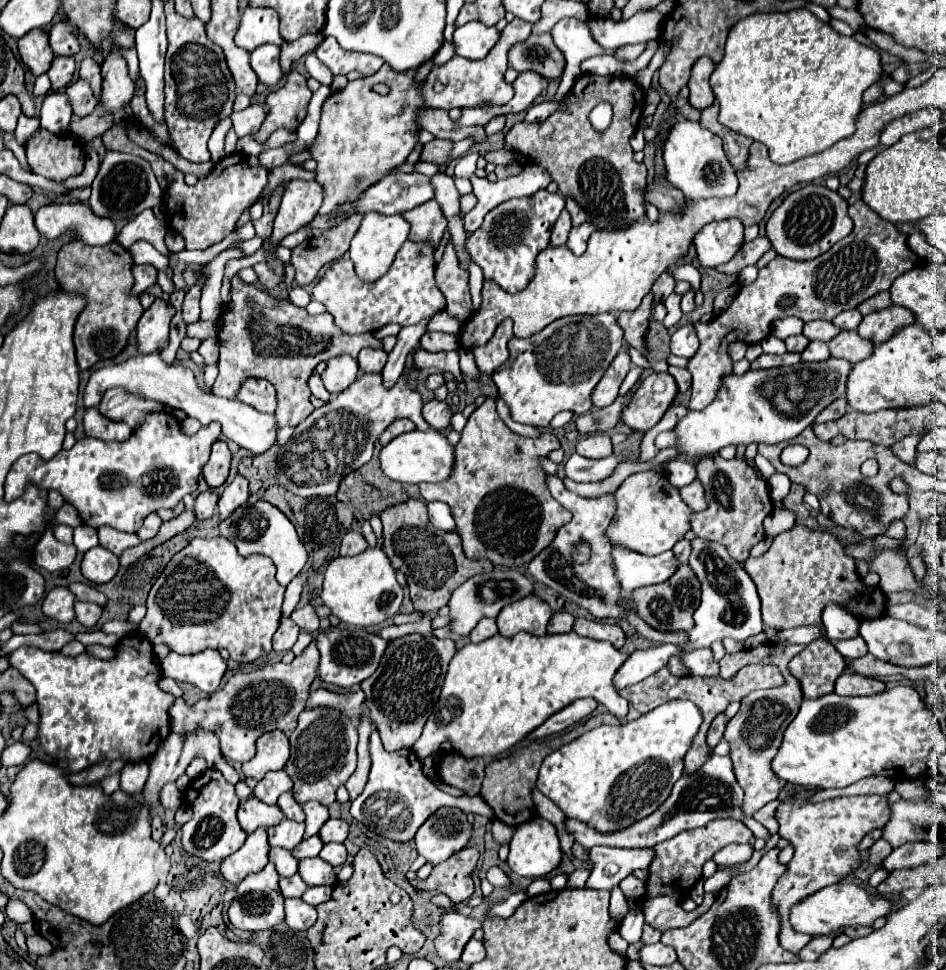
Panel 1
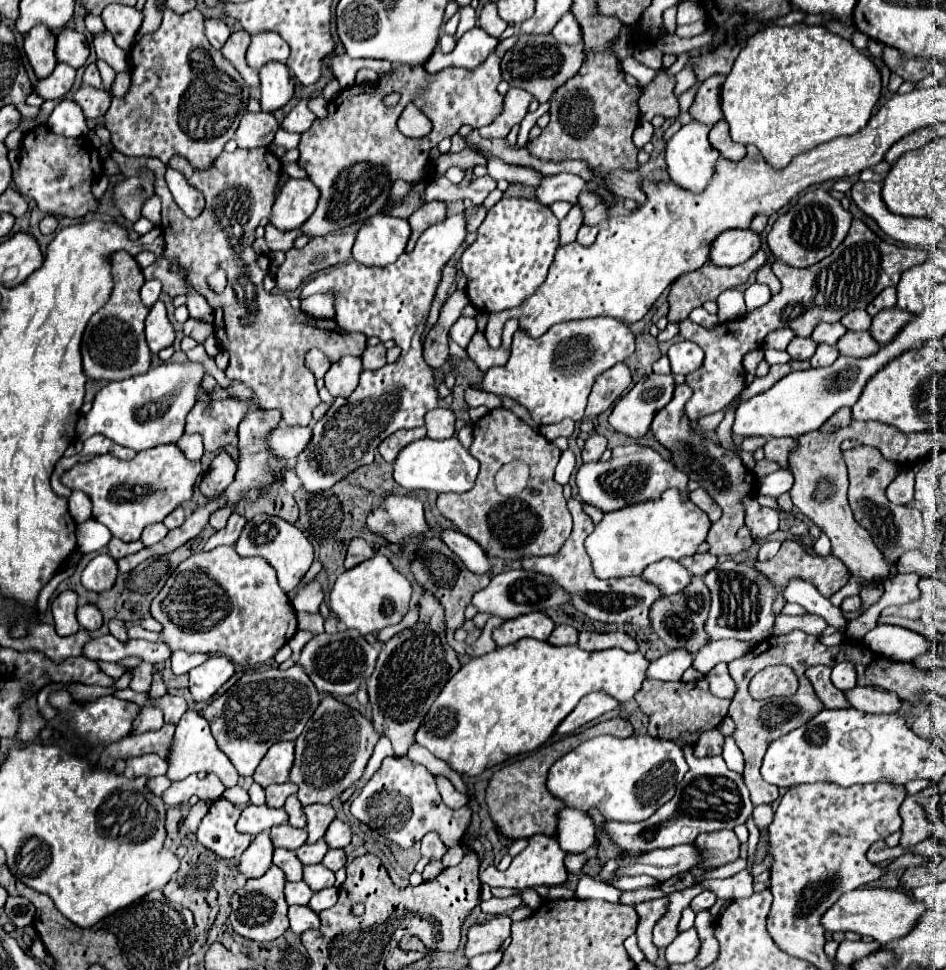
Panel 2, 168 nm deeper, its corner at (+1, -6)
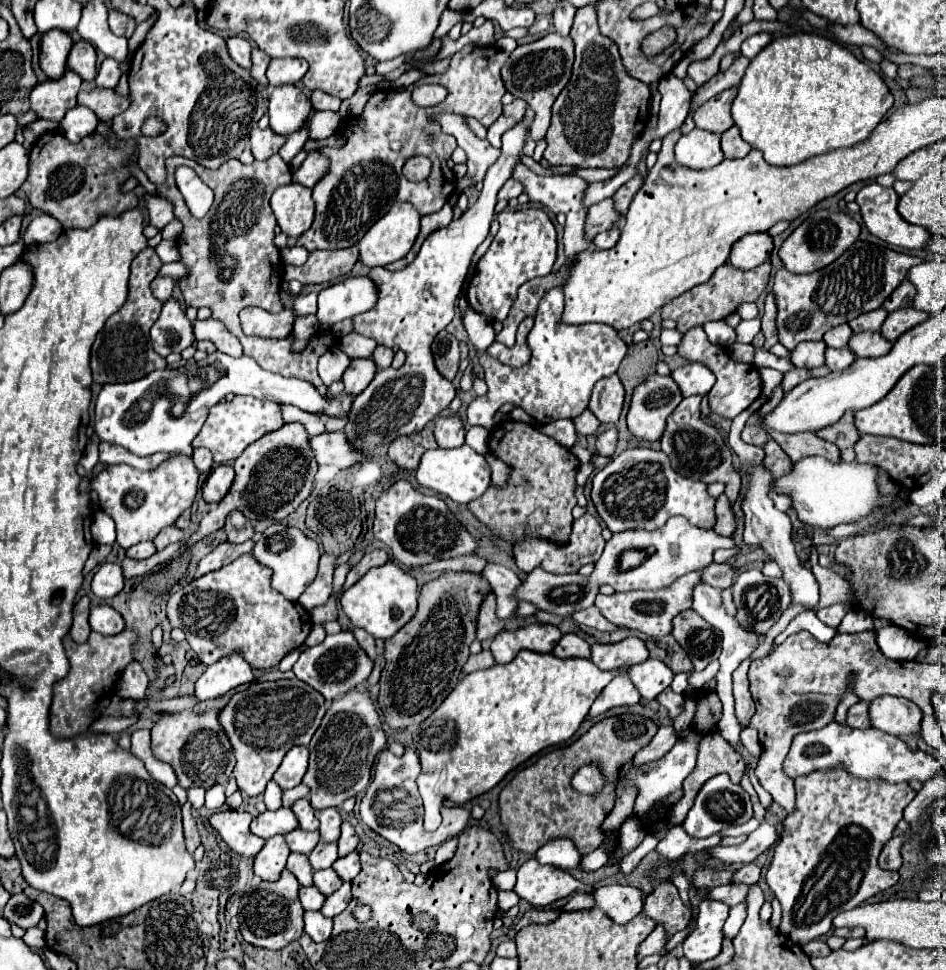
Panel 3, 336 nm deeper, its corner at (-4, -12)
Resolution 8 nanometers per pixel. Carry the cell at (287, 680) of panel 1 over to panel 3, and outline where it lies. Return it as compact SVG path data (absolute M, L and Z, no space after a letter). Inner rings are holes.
M298 678L250 682L244 690L232 694L218 720L232 744L236 758L232 774L242 792L248 796L262 794L286 752L292 746L306 746L310 742L316 728L320 726L324 712L324 696L320 696L320 692Z

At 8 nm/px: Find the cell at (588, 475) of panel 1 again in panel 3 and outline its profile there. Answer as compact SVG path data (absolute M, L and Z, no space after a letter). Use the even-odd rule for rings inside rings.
M630 448L614 456L608 466L598 470L592 478L592 502L598 516L612 532L628 528L660 528L668 518L680 514L690 524L714 526L714 498L708 496L704 482L694 482L672 470L668 456L650 448Z

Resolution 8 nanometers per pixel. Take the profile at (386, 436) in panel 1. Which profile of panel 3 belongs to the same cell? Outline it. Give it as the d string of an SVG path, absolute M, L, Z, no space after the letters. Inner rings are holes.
M424 428L416 434L398 436L388 448L388 458L400 468L416 470L416 464L418 464L420 456L430 448L438 448L438 444L434 440L432 428Z

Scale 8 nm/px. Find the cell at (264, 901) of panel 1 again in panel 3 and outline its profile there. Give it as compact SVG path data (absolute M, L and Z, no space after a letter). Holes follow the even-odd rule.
M284 870L276 882L262 882L258 888L244 894L238 910L242 938L254 946L268 948L268 950L280 950L292 940L296 940L304 928L304 922L302 922L304 910L298 900L298 888L300 884L296 876Z

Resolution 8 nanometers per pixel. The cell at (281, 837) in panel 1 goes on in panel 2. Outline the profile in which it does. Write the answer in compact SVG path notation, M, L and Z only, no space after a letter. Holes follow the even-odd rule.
M279 824L271 828L271 840L275 848L287 848L287 850L297 850L299 846L305 844L307 832L293 828L291 824Z

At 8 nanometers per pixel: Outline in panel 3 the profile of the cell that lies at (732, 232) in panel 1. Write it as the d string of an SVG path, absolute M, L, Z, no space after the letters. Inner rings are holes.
M752 232L742 236L730 252L728 262L740 270L750 270L760 266L762 262L768 260L770 250L774 248L770 234L766 232Z

